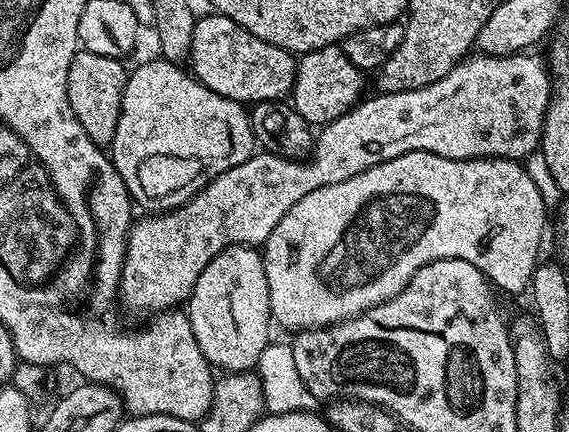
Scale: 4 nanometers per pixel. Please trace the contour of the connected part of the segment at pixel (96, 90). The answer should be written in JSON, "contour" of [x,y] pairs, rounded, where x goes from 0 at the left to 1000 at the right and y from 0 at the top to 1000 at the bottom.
{"contour":[[[141,116],[132,123],[121,153],[118,183],[121,245],[128,245],[128,264],[142,282],[142,292],[149,292],[149,310],[156,310],[156,319],[163,319],[163,329],[176,338],[192,338],[206,301],[216,201],[227,174],[225,160],[221,155],[216,160],[216,148],[214,137],[200,130]]]}

